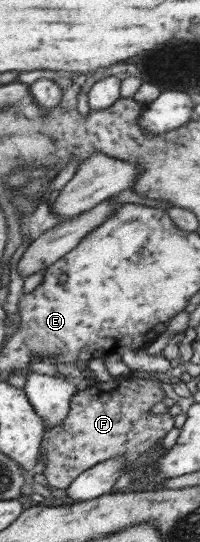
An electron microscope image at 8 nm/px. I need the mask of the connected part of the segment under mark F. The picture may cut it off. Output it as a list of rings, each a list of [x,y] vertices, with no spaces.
[[[129,374],[114,376],[107,382],[95,382],[70,398],[69,408],[61,424],[43,429],[43,439],[39,450],[43,453],[43,467],[39,472],[44,475],[45,483],[56,489],[65,489],[78,474],[93,465],[111,457],[123,457],[126,470],[132,470],[132,463],[144,455],[157,441],[161,441],[173,427],[173,417],[169,414],[154,414],[148,411],[165,396],[161,383],[156,379],[132,377]]]

